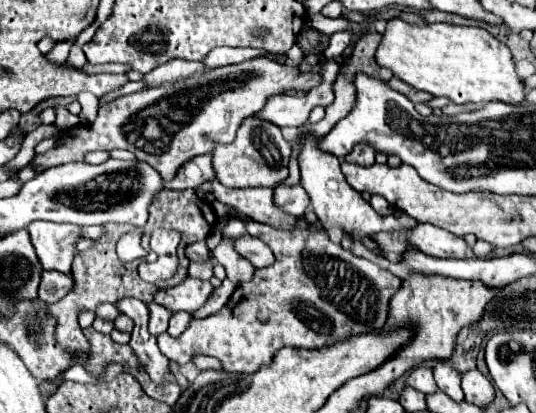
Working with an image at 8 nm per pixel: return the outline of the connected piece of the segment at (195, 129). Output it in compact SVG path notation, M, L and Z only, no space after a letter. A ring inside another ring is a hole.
M266 57L208 69L176 83L142 89L100 105L94 123L80 125L74 139L36 155L32 163L38 171L44 171L60 163L82 161L82 155L88 151L108 151L118 147L128 149L140 161L150 163L164 179L174 179L176 171L188 159L210 153L214 143L230 143L236 137L242 119L258 113L272 95L280 95L288 89L306 91L320 85L320 79L320 73L306 73L300 71L298 65L278 63Z

